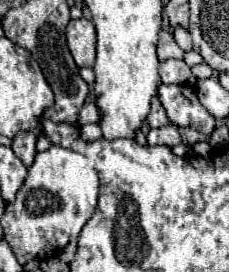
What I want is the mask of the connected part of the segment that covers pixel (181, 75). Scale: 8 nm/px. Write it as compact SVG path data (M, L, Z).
M169 59L163 61L159 65L159 75L163 83L171 83L171 85L187 85L193 87L197 83L195 75L191 73L189 65L183 59Z

